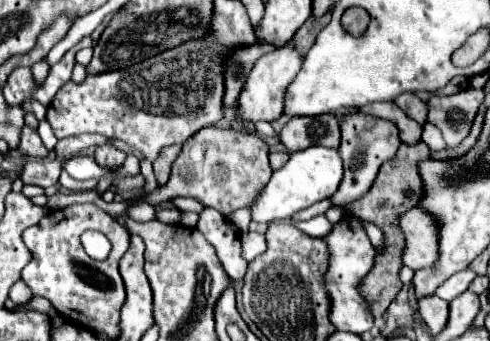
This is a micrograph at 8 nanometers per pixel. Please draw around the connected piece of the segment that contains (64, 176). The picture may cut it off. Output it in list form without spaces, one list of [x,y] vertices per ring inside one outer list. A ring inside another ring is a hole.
[[[62,169],[58,183],[68,190],[87,191],[93,190],[96,187],[98,180],[94,178],[84,181],[74,180],[64,169]]]

